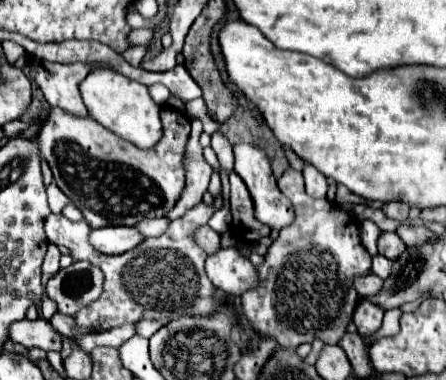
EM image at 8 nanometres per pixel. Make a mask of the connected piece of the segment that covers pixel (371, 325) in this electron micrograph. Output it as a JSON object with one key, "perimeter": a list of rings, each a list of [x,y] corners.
{"perimeter":[[[360,301],[358,307],[356,307],[356,311],[354,311],[352,321],[354,321],[358,333],[364,339],[368,339],[368,337],[372,337],[380,329],[382,315],[384,315],[384,311],[378,309],[378,305],[372,305],[368,301]]]}

